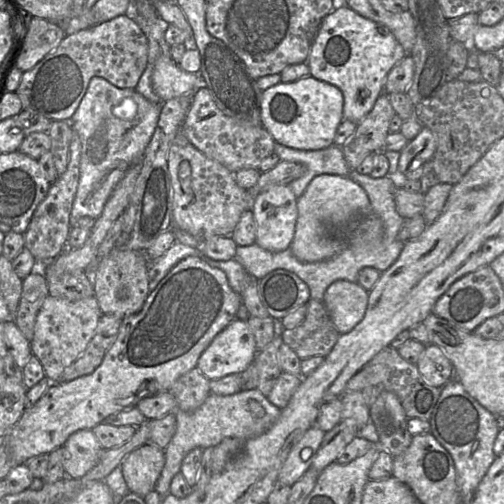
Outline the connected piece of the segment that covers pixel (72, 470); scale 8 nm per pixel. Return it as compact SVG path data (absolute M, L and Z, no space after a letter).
M79 430L73 433L63 446L64 470L66 476L80 479L92 470L100 461L103 448L93 430Z

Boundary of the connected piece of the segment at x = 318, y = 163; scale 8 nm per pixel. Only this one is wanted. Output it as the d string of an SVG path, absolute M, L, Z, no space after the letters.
M275 142L274 152L282 161L300 163L305 167L305 173L288 184L297 199L316 176L321 174L349 176L351 172L342 147L337 145L321 150L299 150Z

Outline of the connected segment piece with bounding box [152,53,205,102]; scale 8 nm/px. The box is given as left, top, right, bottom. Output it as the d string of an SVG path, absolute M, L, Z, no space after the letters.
M161 53L154 65L152 86L157 96L165 102L182 95L194 96L198 89L205 86L205 81L200 74L184 71L170 54Z

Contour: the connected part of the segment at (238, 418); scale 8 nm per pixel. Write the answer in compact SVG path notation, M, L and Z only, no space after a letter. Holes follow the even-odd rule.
M258 389L239 391L232 395L210 394L206 401L195 411L185 412L177 409L176 432L164 449L165 465L156 482L155 489L162 497L169 494L174 476L181 473L185 456L195 448L213 448L226 438L250 439L267 432L278 420L281 409L273 405ZM256 400L264 409L264 415L258 417L249 410L249 402Z

